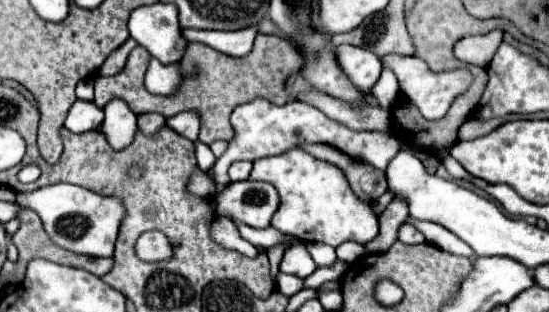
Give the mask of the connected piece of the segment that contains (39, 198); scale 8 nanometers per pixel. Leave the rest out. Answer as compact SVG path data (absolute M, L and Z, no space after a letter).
M53 184L21 196L21 204L39 214L45 232L59 248L95 258L109 258L113 254L119 222L125 214L121 200L99 196L75 184Z

